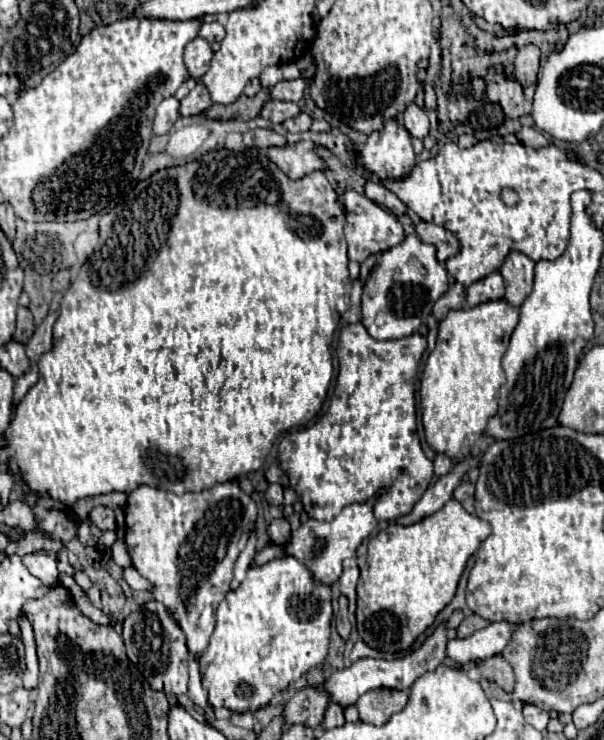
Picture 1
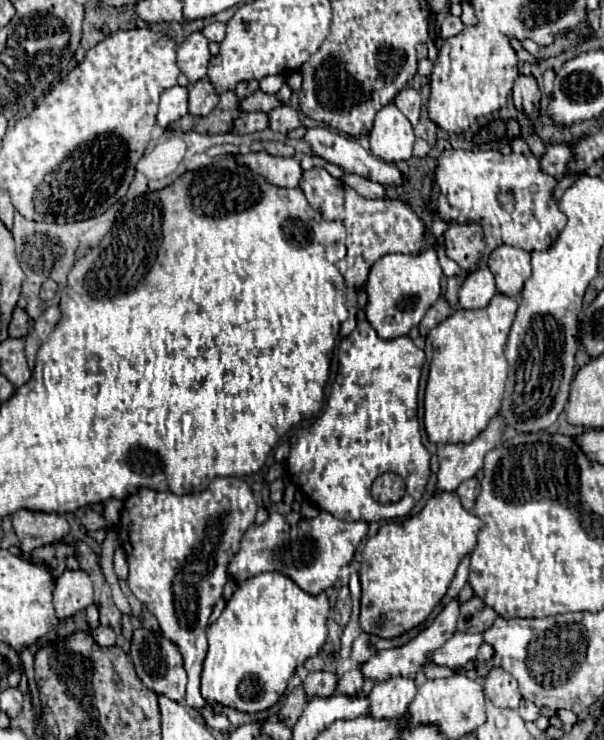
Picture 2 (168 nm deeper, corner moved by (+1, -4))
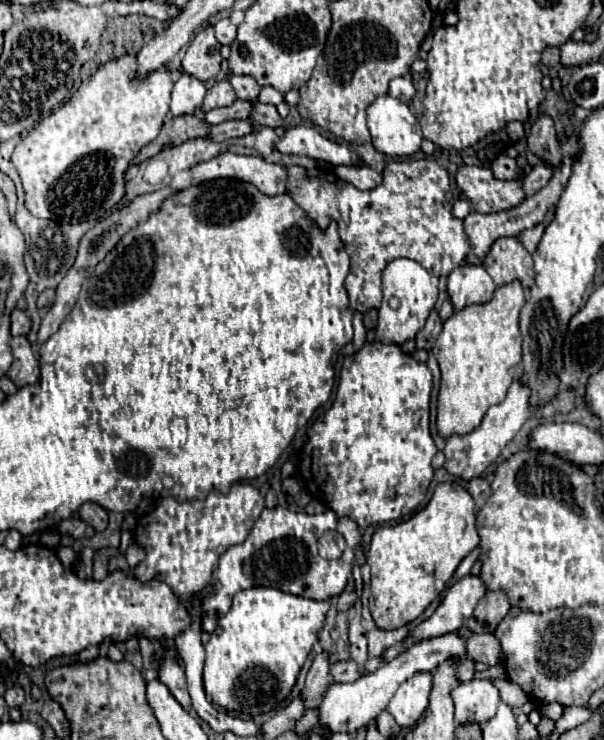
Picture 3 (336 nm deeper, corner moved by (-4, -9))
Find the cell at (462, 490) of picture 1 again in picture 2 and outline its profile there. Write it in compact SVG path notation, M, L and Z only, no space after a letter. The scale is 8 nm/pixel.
M469 478L457 488L457 496L461 498L461 504L465 506L465 510L473 510L473 504L475 504L479 490L481 490L481 486L479 486L477 478Z

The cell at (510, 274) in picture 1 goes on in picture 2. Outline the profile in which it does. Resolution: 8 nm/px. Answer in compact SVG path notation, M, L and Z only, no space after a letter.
M507 244L497 246L489 254L487 266L495 276L497 290L507 296L519 296L525 280L531 276L529 252L507 246Z

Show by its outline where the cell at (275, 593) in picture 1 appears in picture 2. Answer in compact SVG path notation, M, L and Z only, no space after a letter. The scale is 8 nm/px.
M265 572L247 578L237 586L217 622L213 622L207 628L209 650L201 672L201 696L209 704L229 706L247 714L271 708L285 692L287 680L295 674L295 670L309 656L317 654L325 644L327 614L329 614L329 600L325 594L311 596L283 574Z

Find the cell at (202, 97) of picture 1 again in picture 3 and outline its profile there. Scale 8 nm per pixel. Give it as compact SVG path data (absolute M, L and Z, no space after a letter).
M216 81L206 91L206 97L202 103L202 113L212 111L212 109L220 109L220 107L228 107L234 103L234 99L236 99L236 93L234 93L230 81Z

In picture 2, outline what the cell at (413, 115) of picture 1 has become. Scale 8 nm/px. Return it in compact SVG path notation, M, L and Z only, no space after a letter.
M403 88L395 96L395 106L409 118L409 122L415 126L419 122L419 112L421 112L421 98L413 88Z

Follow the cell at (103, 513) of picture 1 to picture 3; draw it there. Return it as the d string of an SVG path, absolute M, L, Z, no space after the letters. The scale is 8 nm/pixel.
M84 503L78 513L84 523L94 527L94 531L104 531L108 525L108 511L96 503Z

